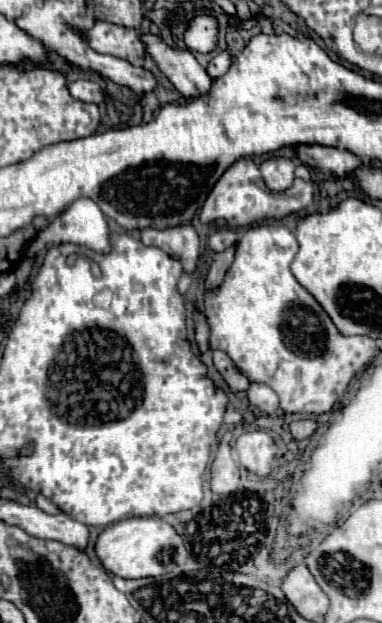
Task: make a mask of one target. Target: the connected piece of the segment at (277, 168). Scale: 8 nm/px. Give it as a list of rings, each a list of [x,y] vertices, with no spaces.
[[[268,157],[260,163],[260,173],[270,191],[286,191],[294,181],[294,163],[286,157]]]

